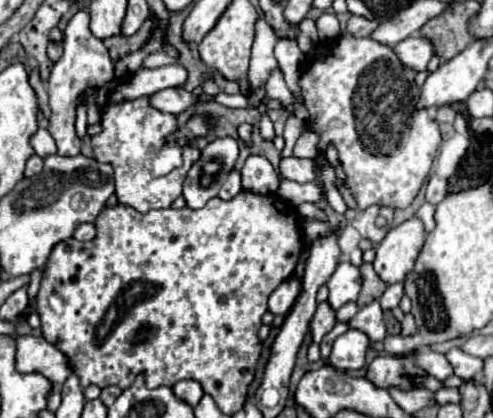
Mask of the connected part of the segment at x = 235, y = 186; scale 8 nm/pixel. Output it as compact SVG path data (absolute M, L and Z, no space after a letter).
M233 169L233 171L229 173L229 177L225 179L225 183L221 185L219 197L221 197L221 199L225 199L225 201L227 201L227 199L233 199L241 189L243 189L243 187L241 187L241 175Z

